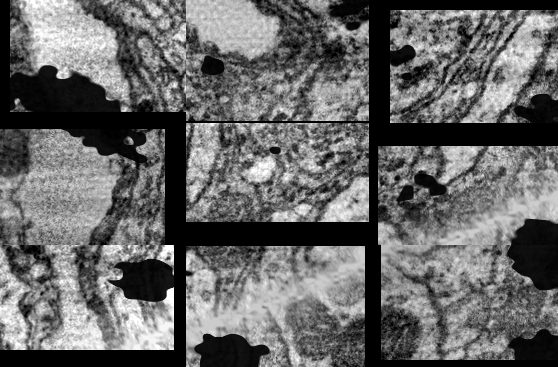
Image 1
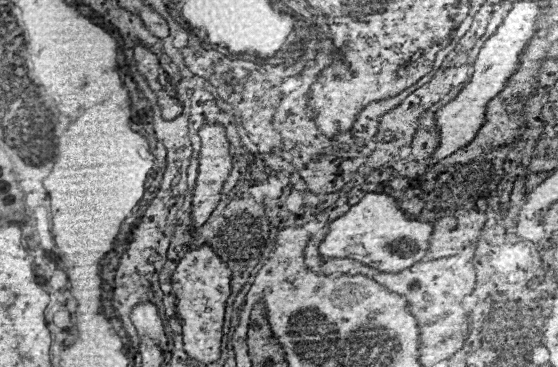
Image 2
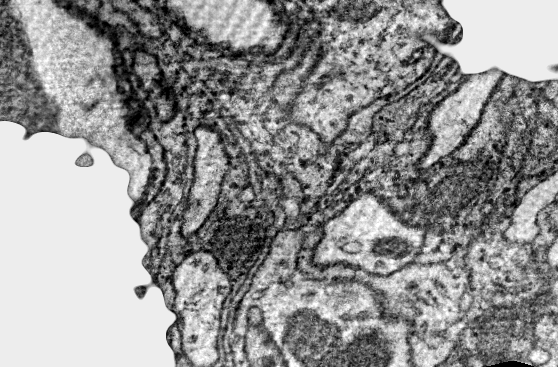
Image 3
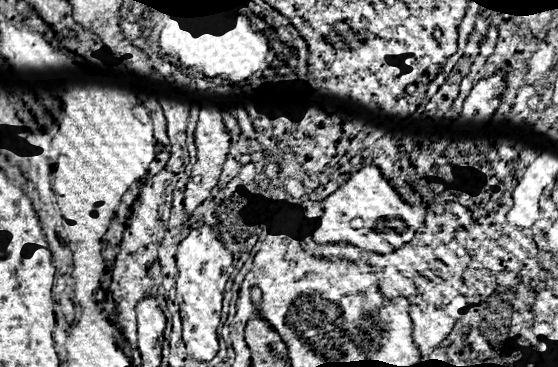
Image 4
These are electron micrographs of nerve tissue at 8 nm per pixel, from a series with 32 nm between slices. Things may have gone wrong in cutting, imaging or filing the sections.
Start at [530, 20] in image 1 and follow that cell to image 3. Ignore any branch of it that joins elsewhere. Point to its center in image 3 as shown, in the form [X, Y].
[450, 123]

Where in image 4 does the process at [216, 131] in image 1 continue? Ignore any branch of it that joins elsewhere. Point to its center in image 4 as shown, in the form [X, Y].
[212, 141]

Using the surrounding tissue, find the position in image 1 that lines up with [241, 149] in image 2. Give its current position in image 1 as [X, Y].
[230, 131]

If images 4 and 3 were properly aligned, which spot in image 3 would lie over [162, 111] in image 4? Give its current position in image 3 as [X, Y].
[157, 140]

